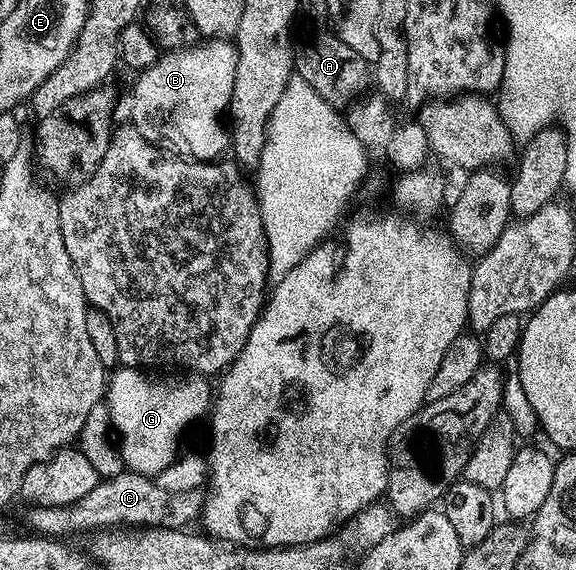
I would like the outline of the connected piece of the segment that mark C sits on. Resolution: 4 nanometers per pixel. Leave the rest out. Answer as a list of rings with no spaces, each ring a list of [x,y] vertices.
[[[123,469],[120,474],[116,474],[112,478],[101,478],[96,488],[92,489],[86,496],[80,497],[79,500],[74,501],[70,505],[60,506],[31,506],[26,519],[29,525],[44,537],[62,539],[70,537],[66,535],[72,535],[80,531],[91,531],[97,529],[106,529],[109,527],[118,527],[125,525],[128,527],[162,527],[162,528],[176,528],[183,530],[188,526],[191,526],[192,521],[197,522],[202,514],[203,505],[205,503],[205,492],[202,492],[194,487],[190,489],[184,489],[182,491],[176,491],[174,489],[168,489],[160,485],[153,476],[138,474],[135,471],[127,471]]]

